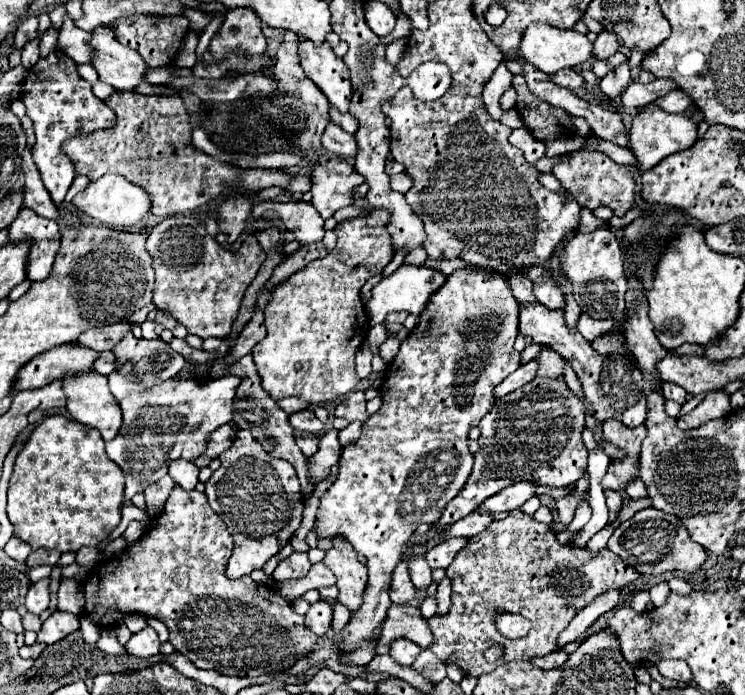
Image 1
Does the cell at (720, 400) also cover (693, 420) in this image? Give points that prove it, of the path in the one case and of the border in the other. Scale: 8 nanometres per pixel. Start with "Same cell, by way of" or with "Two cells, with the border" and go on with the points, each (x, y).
Same cell, by way of (711, 410)

